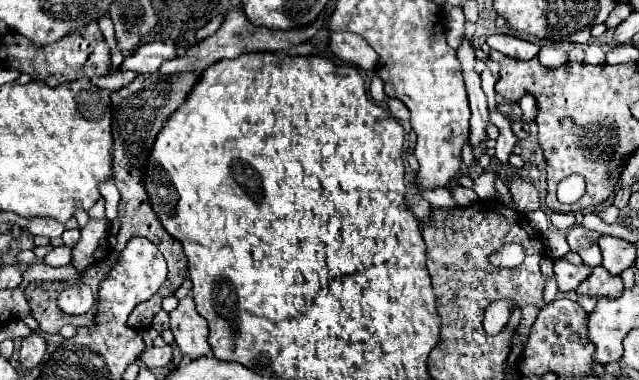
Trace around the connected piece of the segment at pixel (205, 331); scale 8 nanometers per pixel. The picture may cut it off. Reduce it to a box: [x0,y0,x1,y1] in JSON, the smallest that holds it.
[169,296,213,360]

